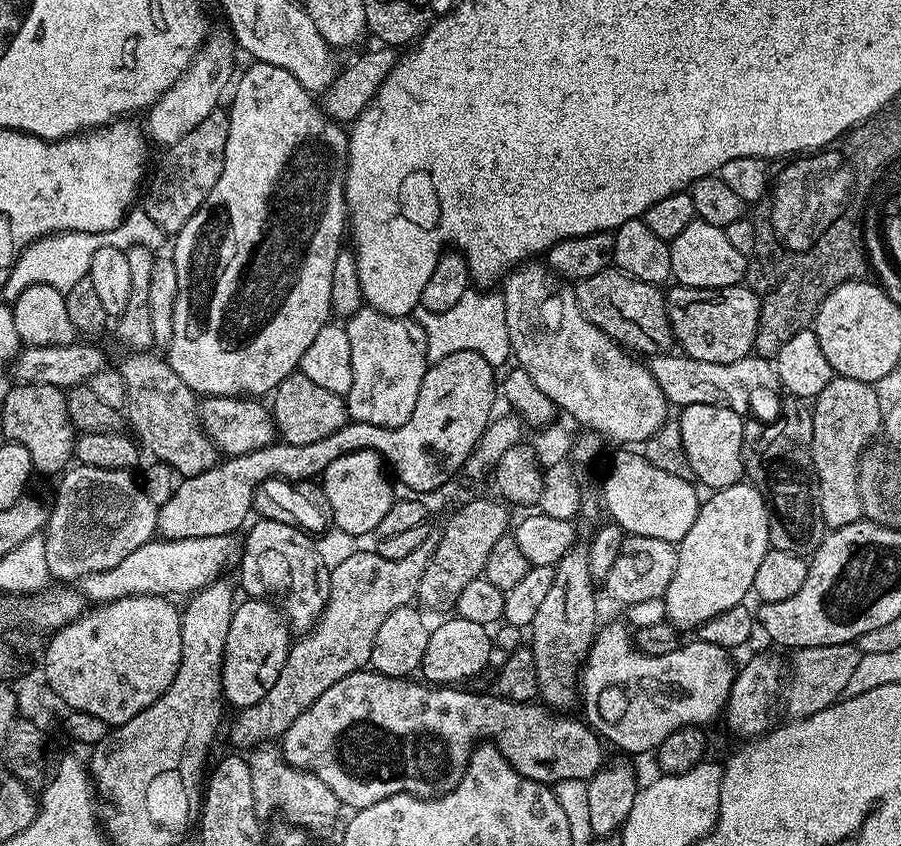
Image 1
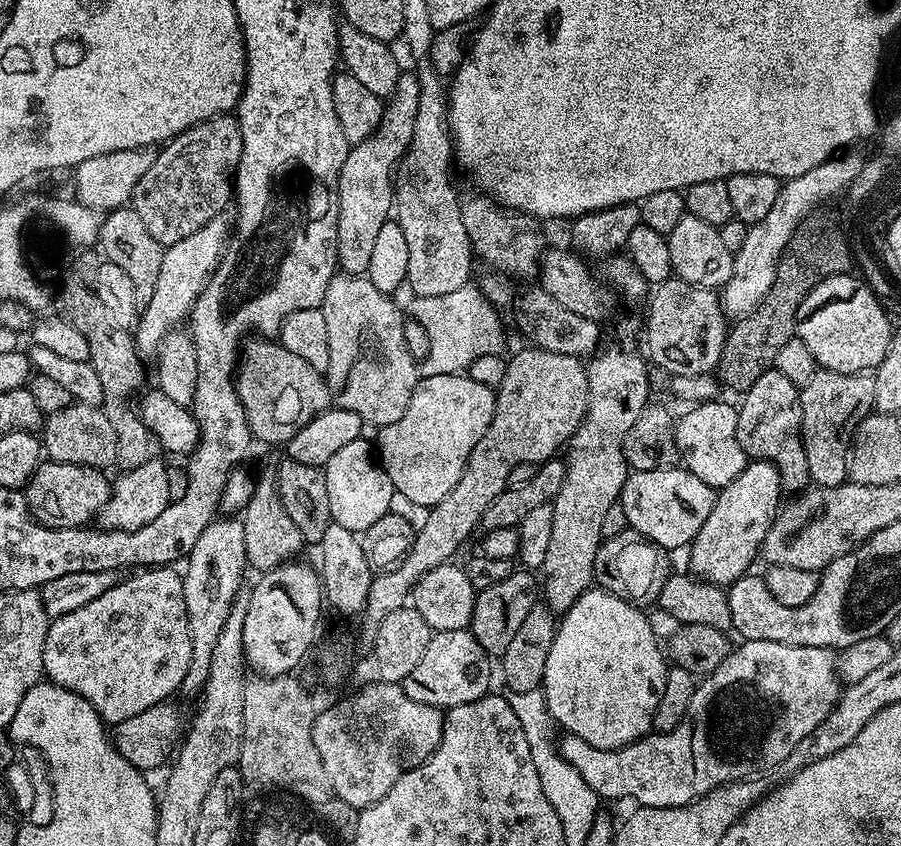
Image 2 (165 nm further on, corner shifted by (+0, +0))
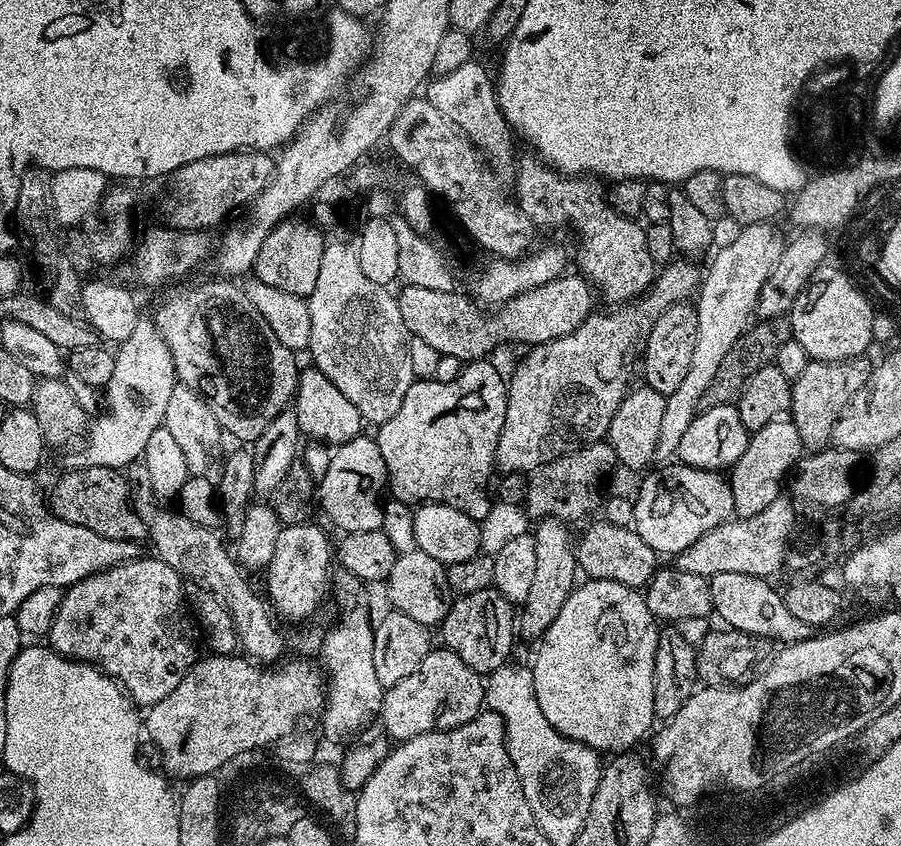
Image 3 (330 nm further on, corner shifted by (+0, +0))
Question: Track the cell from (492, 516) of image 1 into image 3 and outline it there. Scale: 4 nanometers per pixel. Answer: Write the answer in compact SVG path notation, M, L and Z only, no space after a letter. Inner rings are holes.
M601 442L582 446L565 456L541 464L530 473L523 507L532 518L551 518L565 522L580 520L587 512L595 508L597 511L601 507L600 487L615 468L618 468L618 461L611 444Z

